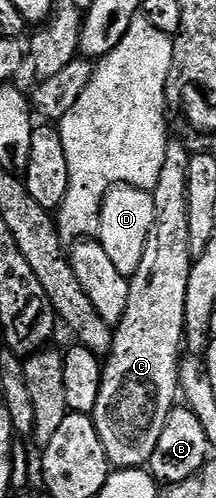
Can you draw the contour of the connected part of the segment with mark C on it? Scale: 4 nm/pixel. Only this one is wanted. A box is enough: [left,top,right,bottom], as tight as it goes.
[91,140,194,469]

